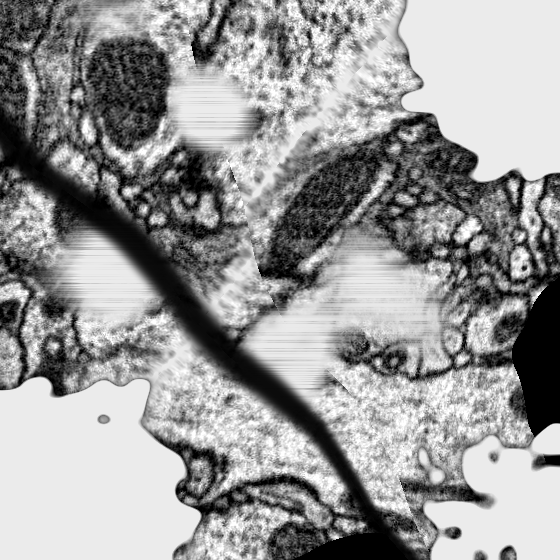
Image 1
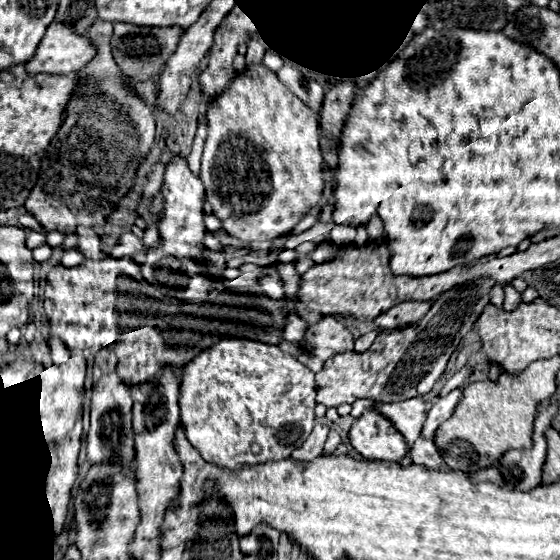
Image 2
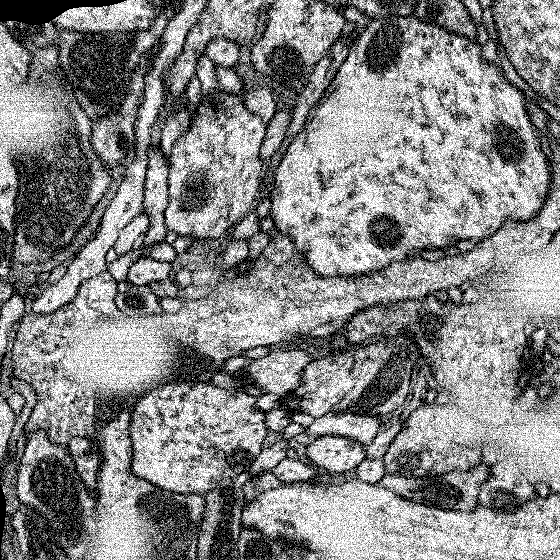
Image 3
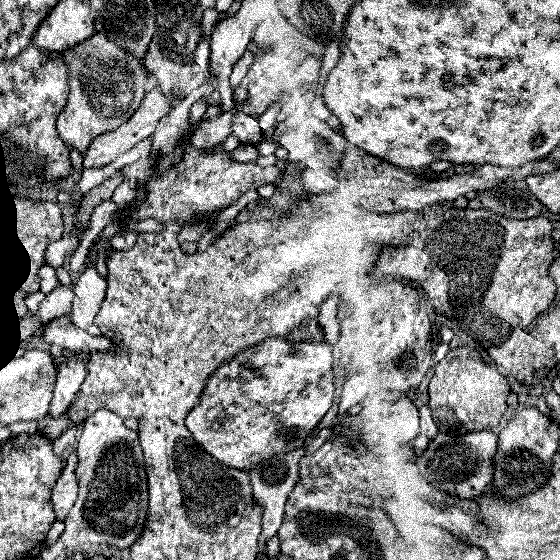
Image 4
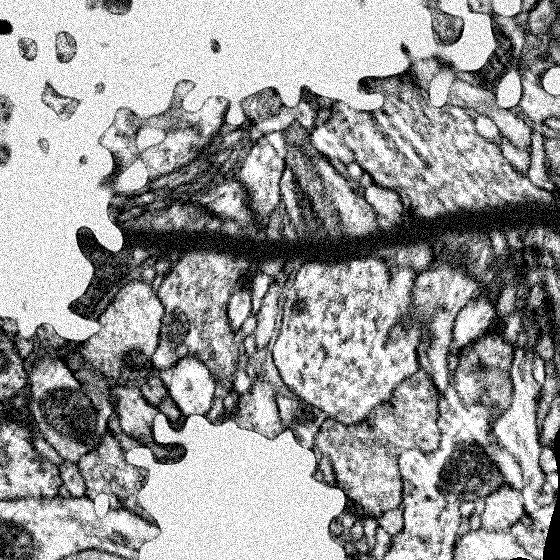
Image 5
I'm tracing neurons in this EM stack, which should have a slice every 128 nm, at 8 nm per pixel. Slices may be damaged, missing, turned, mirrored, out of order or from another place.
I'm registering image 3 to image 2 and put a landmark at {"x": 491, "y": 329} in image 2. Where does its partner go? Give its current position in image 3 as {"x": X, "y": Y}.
{"x": 450, "y": 348}

